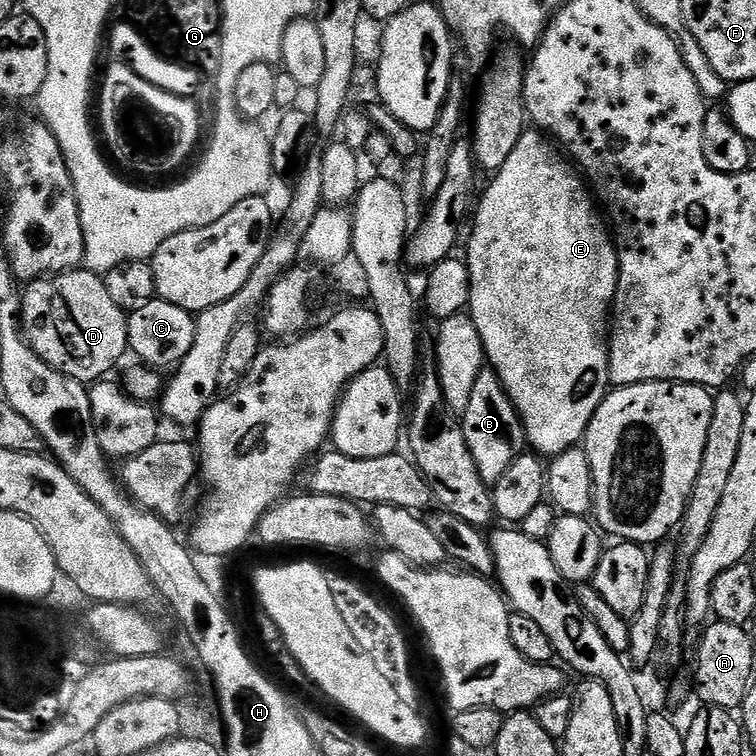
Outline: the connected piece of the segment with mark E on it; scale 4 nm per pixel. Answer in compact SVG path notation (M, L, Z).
M539 130L524 131L522 138L518 138L518 146L514 146L510 158L506 158L504 165L489 179L492 181L489 182L488 189L485 190L484 197L480 200L480 205L478 205L479 200L475 205L476 221L472 224L472 237L468 240L468 256L466 255L470 274L470 298L467 306L470 319L474 322L474 326L478 326L484 355L491 371L498 374L510 402L520 415L520 421L524 423L524 435L531 451L544 458L562 454L566 450L577 447L583 441L584 432L590 426L590 418L594 410L598 410L598 406L610 391L606 329L610 324L610 305L616 299L616 283L620 273L620 263L616 257L613 237L602 216L602 221L600 221L600 216L596 213L598 204L589 185L577 175L573 165L567 159L560 160L559 155L561 156L561 153L557 145L545 133Z

